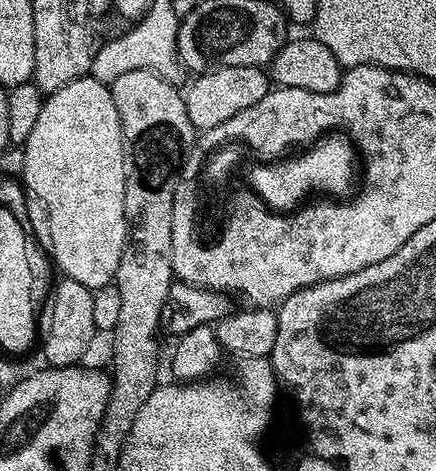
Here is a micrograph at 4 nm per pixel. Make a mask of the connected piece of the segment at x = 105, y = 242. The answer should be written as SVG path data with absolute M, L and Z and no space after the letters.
M88 75L73 79L73 83L65 83L65 87L56 93L46 94L41 115L22 151L25 155L22 184L31 181L31 185L35 185L35 193L51 205L51 233L55 233L55 252L58 253L54 264L63 272L60 274L92 291L112 284L123 248L127 245L127 220L123 136L110 88Z

